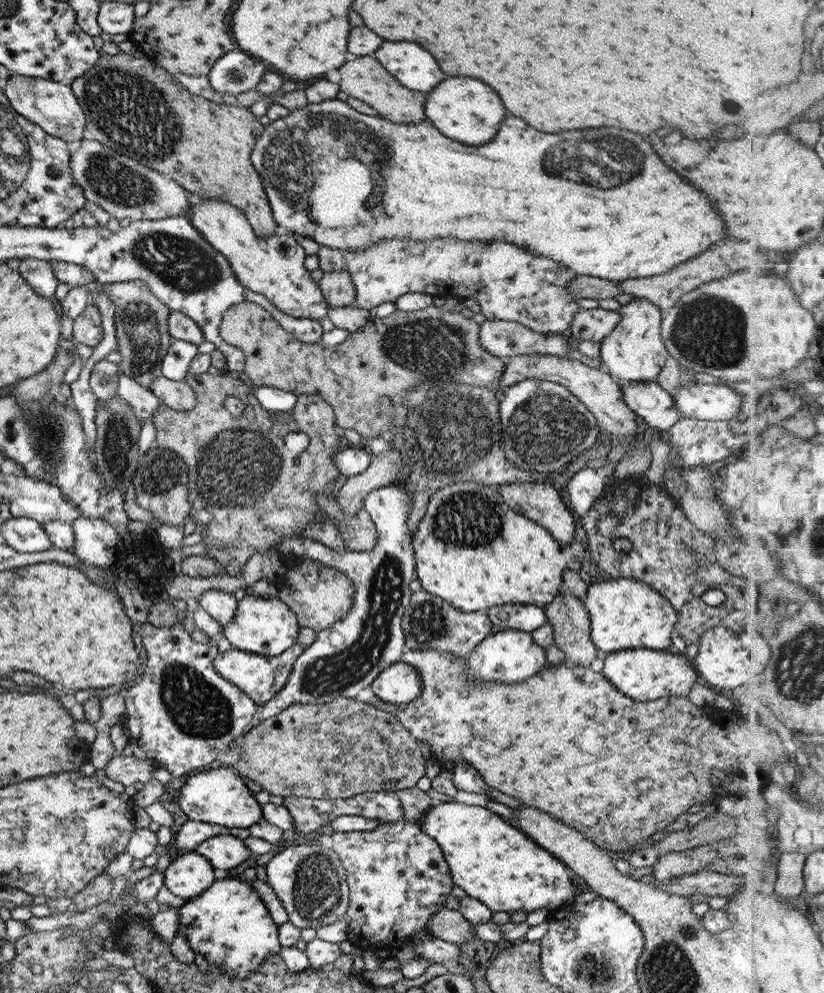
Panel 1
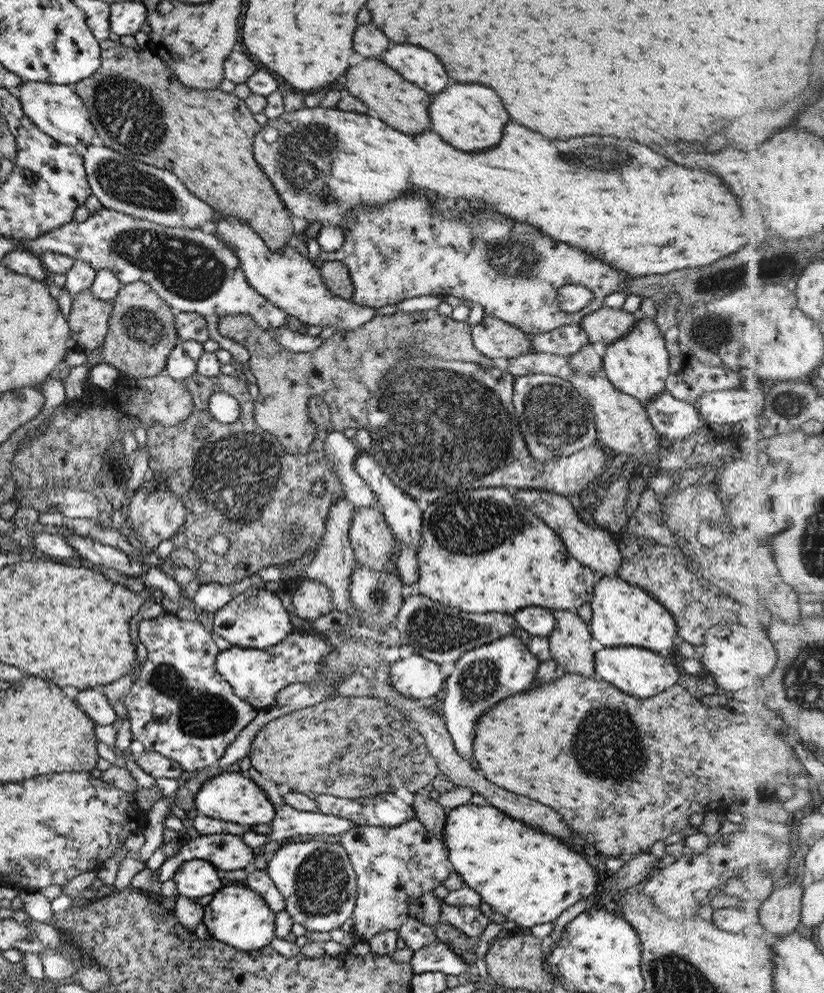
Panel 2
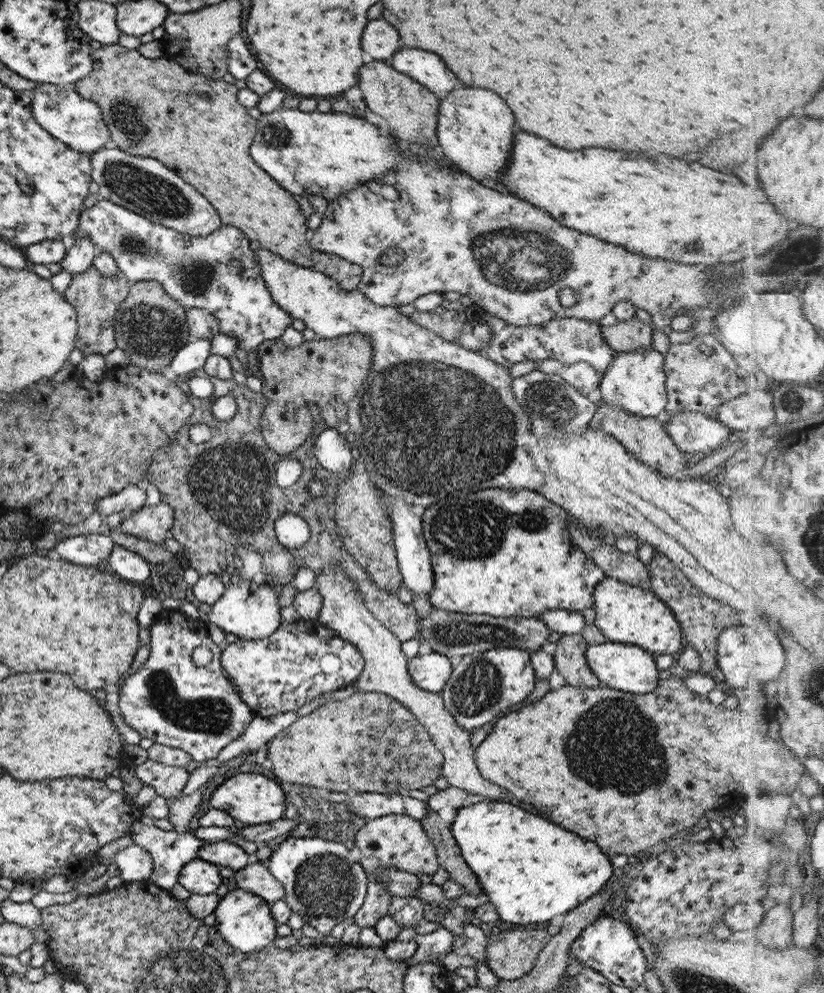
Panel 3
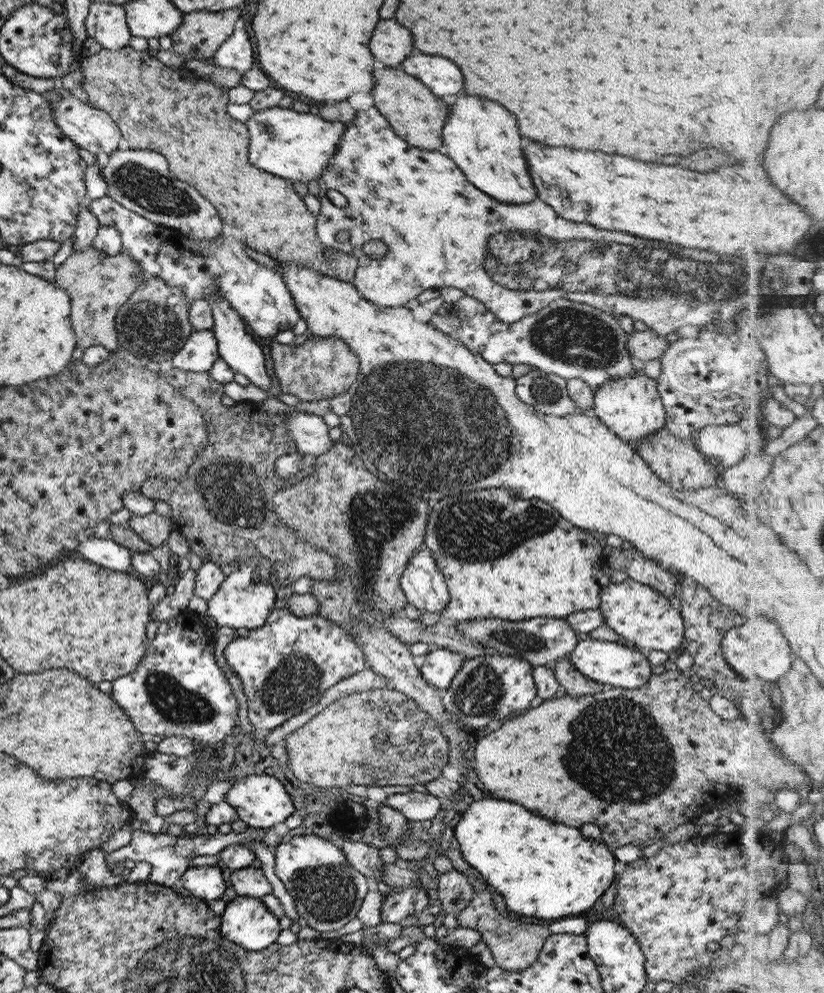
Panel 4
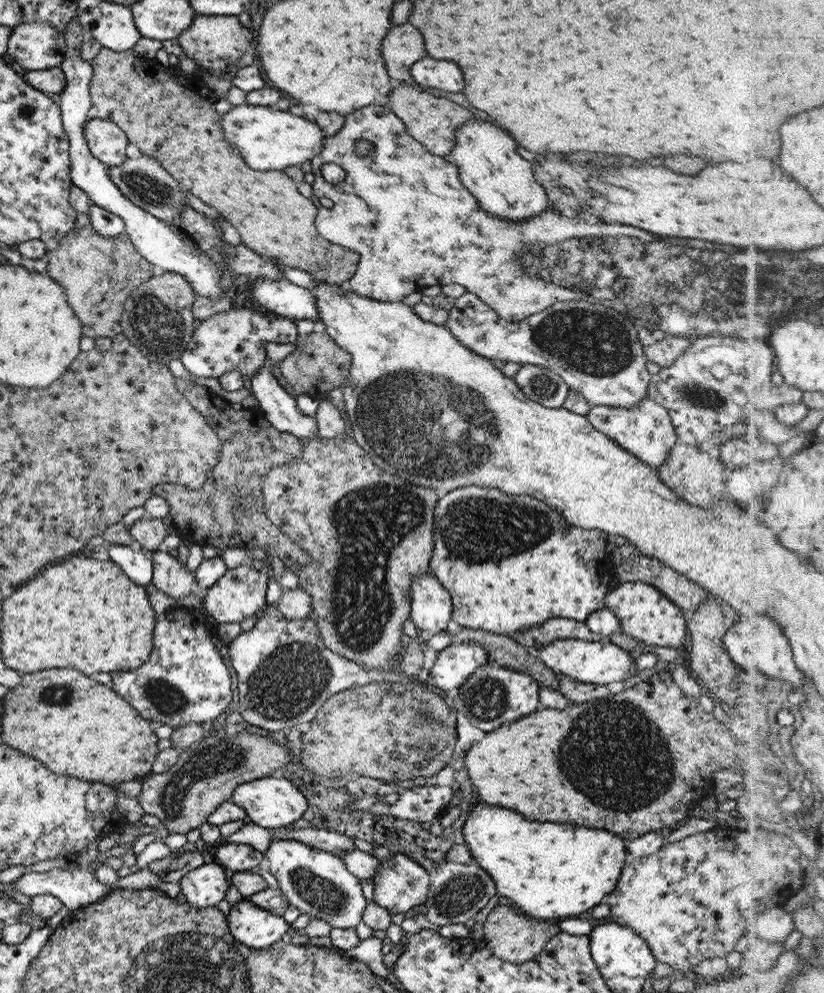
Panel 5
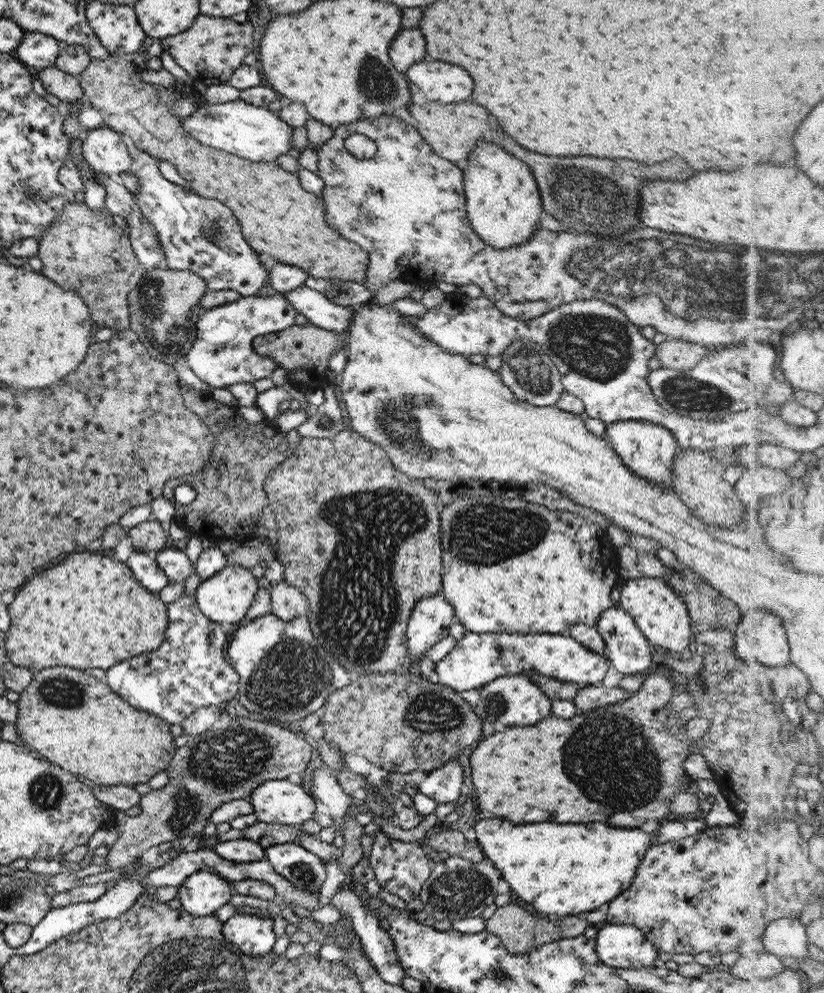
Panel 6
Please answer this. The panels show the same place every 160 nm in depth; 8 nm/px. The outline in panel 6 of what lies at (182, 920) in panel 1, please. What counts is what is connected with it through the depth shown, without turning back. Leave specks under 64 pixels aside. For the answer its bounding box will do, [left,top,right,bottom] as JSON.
[221,913,275,958]

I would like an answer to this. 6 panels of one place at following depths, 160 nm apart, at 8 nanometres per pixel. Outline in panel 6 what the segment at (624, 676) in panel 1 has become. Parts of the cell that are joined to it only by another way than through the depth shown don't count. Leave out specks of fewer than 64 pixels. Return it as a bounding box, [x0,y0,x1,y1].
[433,632,607,693]

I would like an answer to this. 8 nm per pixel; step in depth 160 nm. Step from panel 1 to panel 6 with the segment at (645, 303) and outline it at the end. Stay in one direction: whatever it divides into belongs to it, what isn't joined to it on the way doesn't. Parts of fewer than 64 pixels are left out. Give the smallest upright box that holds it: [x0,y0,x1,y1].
[605,420,676,488]

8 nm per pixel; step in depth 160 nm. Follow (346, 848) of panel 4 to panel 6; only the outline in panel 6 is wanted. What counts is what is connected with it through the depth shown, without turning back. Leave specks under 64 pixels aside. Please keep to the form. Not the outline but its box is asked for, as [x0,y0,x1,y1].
[242,821,302,849]

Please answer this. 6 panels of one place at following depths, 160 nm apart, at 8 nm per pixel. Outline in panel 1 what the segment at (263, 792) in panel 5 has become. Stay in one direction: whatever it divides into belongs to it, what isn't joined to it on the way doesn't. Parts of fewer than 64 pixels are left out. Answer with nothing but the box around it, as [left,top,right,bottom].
[177,764,262,828]

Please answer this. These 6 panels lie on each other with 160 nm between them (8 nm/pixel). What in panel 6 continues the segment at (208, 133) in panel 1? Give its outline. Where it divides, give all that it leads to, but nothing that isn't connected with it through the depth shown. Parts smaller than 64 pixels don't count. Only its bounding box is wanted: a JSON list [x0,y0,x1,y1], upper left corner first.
[77,54,368,284]

